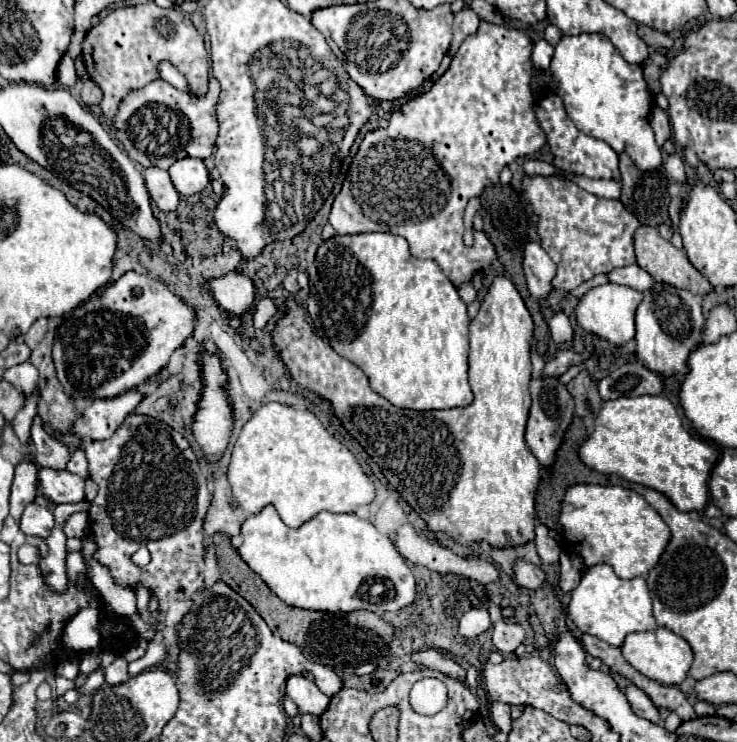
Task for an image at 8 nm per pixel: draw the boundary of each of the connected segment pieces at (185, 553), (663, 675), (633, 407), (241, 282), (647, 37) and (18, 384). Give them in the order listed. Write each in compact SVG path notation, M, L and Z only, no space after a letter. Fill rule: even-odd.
M131 414L111 438L101 442L89 440L83 448L89 460L89 478L99 486L99 494L89 508L89 528L97 542L95 558L109 566L117 584L147 586L157 596L161 612L167 612L171 602L197 594L203 586L203 520L211 506L211 488L189 442L161 420ZM141 546L151 552L151 562L137 568L131 556Z
M657 628L651 632L633 632L625 638L621 650L623 650L625 660L633 668L637 668L643 676L657 680L661 684L679 686L687 678L687 672L693 662L693 650L691 650L689 642L667 628Z
M623 396L603 404L595 416L595 430L579 448L579 456L597 472L619 474L629 482L655 488L681 512L699 512L709 502L709 472L717 464L719 448L693 436L665 396Z
M227 274L227 276L211 280L209 288L213 290L217 306L229 314L239 316L253 306L255 290L249 278L243 278L239 274Z
M639 26L637 28L637 34L641 36L641 40L645 40L647 46L655 48L655 50L661 50L661 48L671 48L673 46L673 40L667 36L667 34L661 34L653 28L647 28L647 26Z
M25 362L25 364L17 364L11 366L5 376L3 376L9 384L13 384L23 396L31 396L37 392L37 384L39 384L39 374L35 370L33 364Z

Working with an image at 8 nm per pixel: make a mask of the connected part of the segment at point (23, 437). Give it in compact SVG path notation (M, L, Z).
M39 394L37 396L31 396L23 410L15 416L13 420L13 430L17 434L17 438L21 440L23 446L29 446L29 436L31 436L31 424L33 424L33 418L35 418L35 410L37 410L37 402L39 402Z

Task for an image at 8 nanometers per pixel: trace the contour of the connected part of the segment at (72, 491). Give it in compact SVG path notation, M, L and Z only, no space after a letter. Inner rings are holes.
M41 468L39 470L39 484L41 484L43 496L49 498L53 504L85 500L85 494L83 494L85 480L69 470Z

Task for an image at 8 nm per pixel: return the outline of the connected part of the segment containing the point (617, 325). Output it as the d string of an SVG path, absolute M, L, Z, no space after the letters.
M613 282L591 288L575 306L577 322L587 332L591 332L615 346L623 346L635 338L635 310L637 310L637 304L641 302L641 296L643 294L639 290L621 286L621 284L613 284Z

